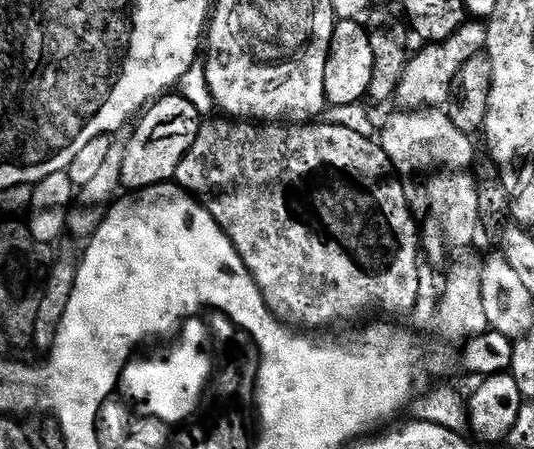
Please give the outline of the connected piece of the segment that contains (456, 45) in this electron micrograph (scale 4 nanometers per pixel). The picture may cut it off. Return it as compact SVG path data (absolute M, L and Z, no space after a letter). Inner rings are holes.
M470 22L462 26L446 41L427 47L428 50L422 56L422 68L418 68L414 58L409 59L396 85L397 102L399 100L403 105L402 108L406 110L444 103L450 96L450 88L458 72L476 57L478 52L483 51L486 35L487 27L483 23Z

